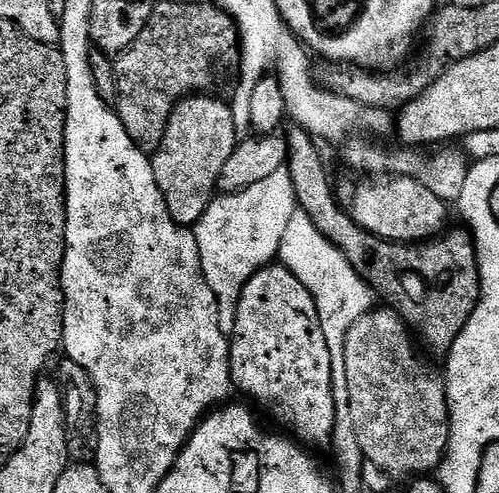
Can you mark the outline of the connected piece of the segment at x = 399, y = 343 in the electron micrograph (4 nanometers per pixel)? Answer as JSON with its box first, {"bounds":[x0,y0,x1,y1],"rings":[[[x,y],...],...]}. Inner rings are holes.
{"bounds":[345,309,451,477],"rings":[[[372,309],[365,313],[365,317],[360,317],[358,321],[350,326],[345,337],[345,377],[349,377],[349,413],[353,413],[353,433],[357,433],[357,445],[361,445],[363,458],[392,477],[407,475],[406,477],[423,477],[428,473],[434,472],[443,461],[443,455],[447,451],[449,443],[449,429],[451,428],[451,414],[447,404],[447,385],[446,382],[415,352],[415,347],[411,344],[413,339],[412,332],[409,330],[403,319],[390,309]]]}

